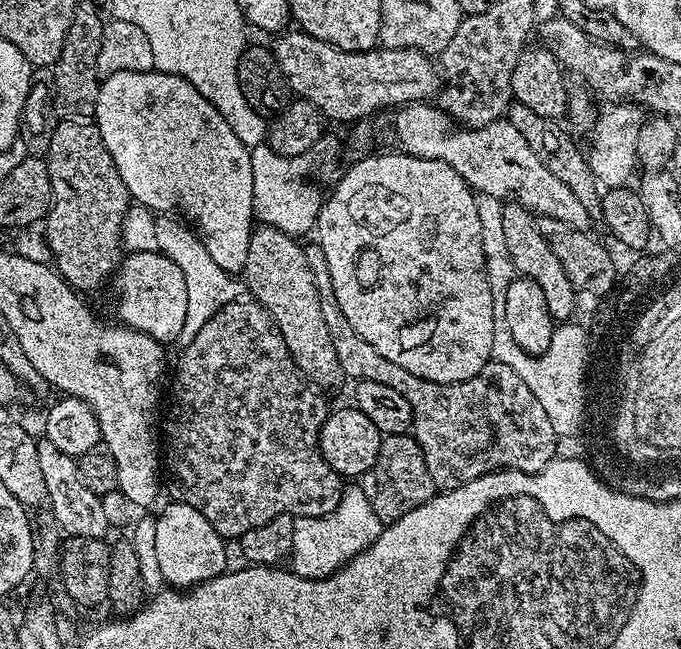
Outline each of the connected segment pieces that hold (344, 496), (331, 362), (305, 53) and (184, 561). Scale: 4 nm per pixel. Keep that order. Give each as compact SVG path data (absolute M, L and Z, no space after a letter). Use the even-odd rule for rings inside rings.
M358 486L345 487L340 493L338 506L329 516L300 518L294 526L290 568L306 580L327 580L359 552L364 552L379 538L382 522L374 514L366 494Z
M256 226L253 227L252 237L250 238L250 250L246 254L246 266L244 267L244 271L242 273L243 283L246 285L248 283L248 288L250 291L251 299L259 302L259 304L268 311L271 316L276 319L276 325L278 326L278 330L282 334L282 338L286 342L286 350L290 350L290 354L292 355L292 361L295 362L297 368L300 369L301 372L304 373L305 377L309 381L317 382L316 380L328 380L332 375L337 375L340 372L340 363L338 362L338 358L334 354L334 346L332 345L332 339L330 338L330 330L326 326L326 318L322 314L322 302L318 298L318 290L316 289L316 282L314 280L314 274L310 270L310 266L306 262L306 254L304 253L305 245L301 243L297 237L287 236L284 232L280 232L277 228L269 228L267 226Z
M288 30L275 37L274 59L279 75L288 79L290 87L296 91L295 95L301 100L318 106L318 110L329 121L352 120L360 122L371 112L379 108L399 109L409 104L428 102L439 93L442 87L442 72L439 67L432 65L433 57L427 52L418 52L413 48L385 48L377 47L370 52L347 52L328 44L325 40L319 40L313 36L307 36L299 30Z
M168 502L155 517L155 553L162 572L163 583L176 590L187 590L205 584L220 576L229 567L226 541L214 530L214 526L194 506Z

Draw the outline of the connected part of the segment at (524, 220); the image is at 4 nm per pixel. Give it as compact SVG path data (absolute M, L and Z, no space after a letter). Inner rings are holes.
M515 202L504 204L502 230L506 233L506 248L510 250L512 267L521 277L533 280L538 286L542 286L542 294L546 297L546 306L550 310L553 321L571 321L578 293L566 278L566 270L562 268L562 262L558 262L558 254L554 254L554 250L540 233L536 222L537 217L523 204Z

